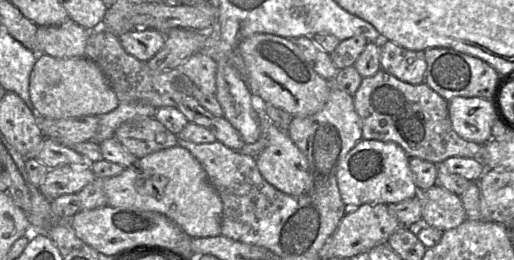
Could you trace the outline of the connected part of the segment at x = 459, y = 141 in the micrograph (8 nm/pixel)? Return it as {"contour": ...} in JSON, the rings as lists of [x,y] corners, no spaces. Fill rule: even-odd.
{"contour":[[[380,69],[375,75],[362,79],[359,88],[353,95],[353,101],[355,111],[362,122],[363,139],[397,143],[409,158],[417,157],[434,164],[440,164],[450,157],[474,158],[481,162],[482,145],[466,141],[458,136],[451,125],[448,101],[424,82],[412,85]]]}

